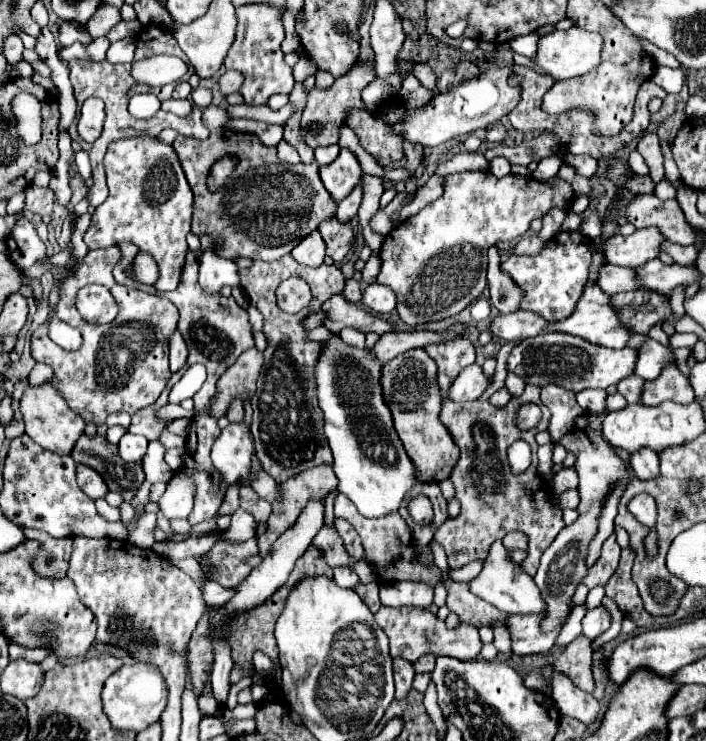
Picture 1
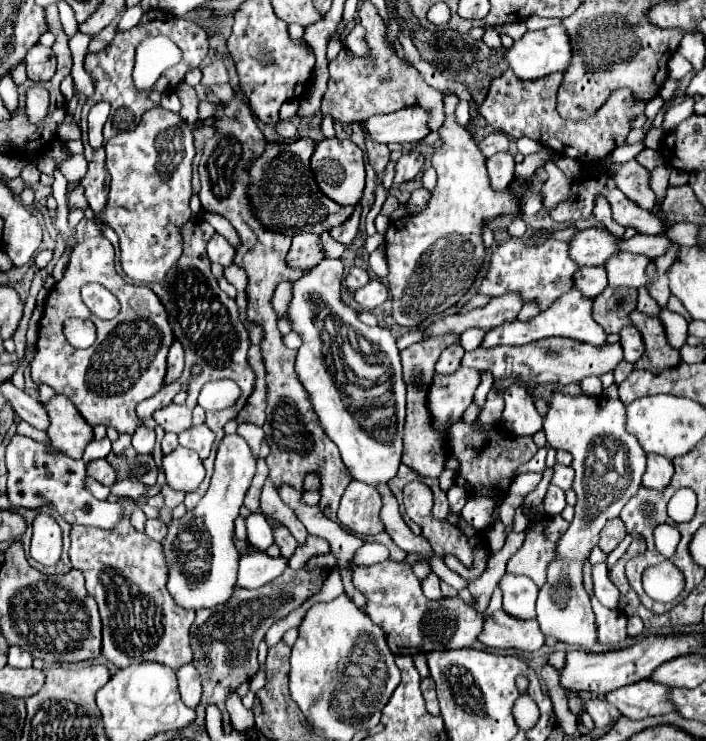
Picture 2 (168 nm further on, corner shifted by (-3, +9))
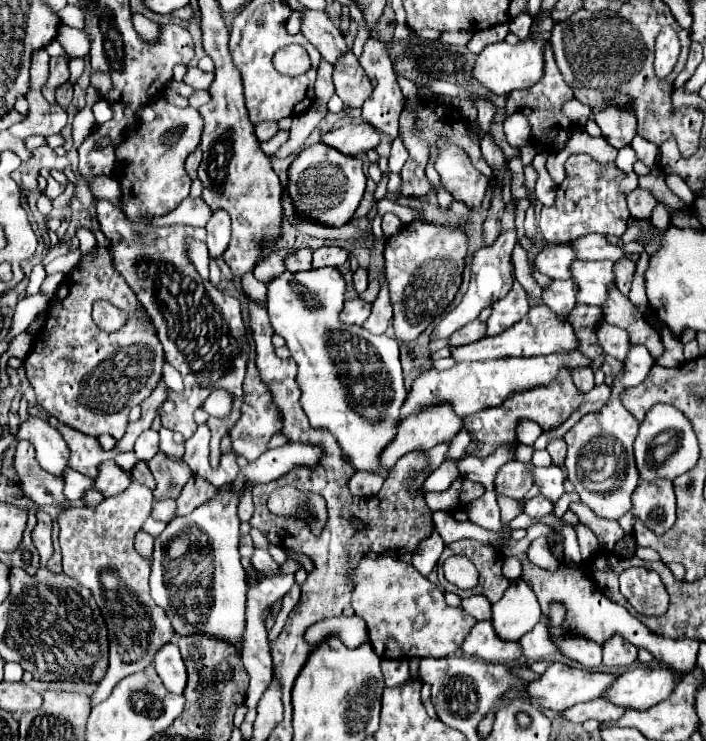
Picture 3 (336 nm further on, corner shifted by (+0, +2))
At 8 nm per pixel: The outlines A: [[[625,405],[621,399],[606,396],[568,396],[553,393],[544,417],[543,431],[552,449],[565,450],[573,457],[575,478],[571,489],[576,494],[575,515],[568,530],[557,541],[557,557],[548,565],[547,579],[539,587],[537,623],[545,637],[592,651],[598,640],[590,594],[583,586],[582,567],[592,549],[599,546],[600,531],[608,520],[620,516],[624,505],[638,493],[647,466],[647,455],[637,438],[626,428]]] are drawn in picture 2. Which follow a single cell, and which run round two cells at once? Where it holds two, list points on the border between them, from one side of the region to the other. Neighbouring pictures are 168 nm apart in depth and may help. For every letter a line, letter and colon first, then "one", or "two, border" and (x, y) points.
A: one

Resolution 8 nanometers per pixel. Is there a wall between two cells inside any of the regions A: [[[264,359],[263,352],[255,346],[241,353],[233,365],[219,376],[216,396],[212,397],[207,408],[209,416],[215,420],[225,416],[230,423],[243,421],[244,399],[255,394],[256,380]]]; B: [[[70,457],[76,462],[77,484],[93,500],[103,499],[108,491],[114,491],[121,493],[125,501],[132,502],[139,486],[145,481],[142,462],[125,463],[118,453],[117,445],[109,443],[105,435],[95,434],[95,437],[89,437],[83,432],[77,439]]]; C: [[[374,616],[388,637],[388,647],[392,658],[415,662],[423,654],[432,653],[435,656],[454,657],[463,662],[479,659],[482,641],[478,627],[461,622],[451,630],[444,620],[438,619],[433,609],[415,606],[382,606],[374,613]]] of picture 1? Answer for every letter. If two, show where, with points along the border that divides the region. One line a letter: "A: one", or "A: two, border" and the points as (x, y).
A: two, border (243, 399), (237, 395), (229, 403), (225, 415)
B: two, border (76, 464), (85, 464), (92, 468), (102, 478), (109, 490)
C: one

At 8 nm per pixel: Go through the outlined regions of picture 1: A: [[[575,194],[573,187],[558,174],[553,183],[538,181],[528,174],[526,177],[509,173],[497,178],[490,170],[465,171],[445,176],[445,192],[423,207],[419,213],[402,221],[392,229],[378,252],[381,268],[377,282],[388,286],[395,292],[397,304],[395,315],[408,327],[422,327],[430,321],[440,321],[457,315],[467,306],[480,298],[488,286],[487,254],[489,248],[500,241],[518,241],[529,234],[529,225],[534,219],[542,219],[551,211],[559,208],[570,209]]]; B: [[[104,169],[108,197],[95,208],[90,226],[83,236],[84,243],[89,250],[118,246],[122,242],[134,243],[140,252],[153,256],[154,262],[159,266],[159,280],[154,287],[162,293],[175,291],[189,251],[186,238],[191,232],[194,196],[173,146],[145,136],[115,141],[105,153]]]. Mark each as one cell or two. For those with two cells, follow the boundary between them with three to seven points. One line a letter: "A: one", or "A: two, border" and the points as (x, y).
A: one
B: one

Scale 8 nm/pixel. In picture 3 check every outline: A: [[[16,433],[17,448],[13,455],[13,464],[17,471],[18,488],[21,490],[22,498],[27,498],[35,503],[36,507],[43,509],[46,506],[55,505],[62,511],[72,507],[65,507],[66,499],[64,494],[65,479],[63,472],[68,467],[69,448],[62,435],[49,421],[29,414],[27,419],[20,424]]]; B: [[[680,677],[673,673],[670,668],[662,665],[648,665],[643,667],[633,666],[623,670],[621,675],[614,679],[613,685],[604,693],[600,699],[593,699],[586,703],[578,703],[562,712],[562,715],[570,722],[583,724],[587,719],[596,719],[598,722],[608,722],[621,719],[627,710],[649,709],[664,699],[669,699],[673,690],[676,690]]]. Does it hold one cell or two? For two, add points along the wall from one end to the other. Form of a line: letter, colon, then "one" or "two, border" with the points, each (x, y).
A: two, border (17, 442), (21, 439), (27, 440), (33, 447), (36, 460), (49, 472), (62, 476)
B: two, border (603, 696), (615, 702), (627, 709)

